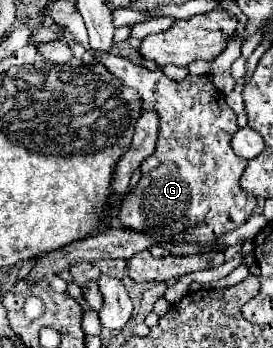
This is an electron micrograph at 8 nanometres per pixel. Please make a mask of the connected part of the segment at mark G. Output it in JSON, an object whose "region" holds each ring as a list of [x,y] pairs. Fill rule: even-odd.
{"region":[[[103,55],[103,65],[125,85],[137,91],[143,107],[155,107],[159,115],[159,137],[153,155],[149,155],[141,163],[141,179],[137,187],[127,193],[119,205],[119,221],[123,227],[131,227],[131,231],[155,231],[159,235],[159,245],[197,245],[201,253],[223,251],[219,247],[219,237],[239,229],[247,217],[255,209],[255,197],[245,193],[239,185],[239,177],[247,165],[243,157],[237,157],[231,149],[231,137],[239,129],[235,111],[225,103],[223,91],[219,91],[207,75],[187,75],[183,81],[173,81],[163,75],[161,69],[149,71],[125,57],[119,55]],[[183,227],[191,227],[187,235],[175,235],[171,243],[163,243],[163,235],[171,235],[171,231],[183,231]]]}

